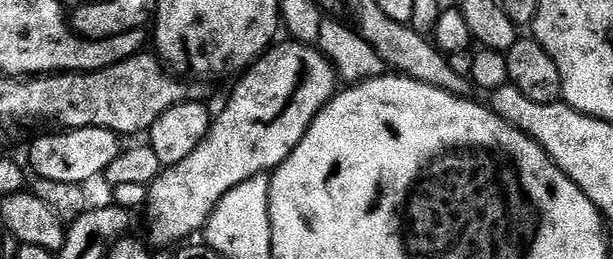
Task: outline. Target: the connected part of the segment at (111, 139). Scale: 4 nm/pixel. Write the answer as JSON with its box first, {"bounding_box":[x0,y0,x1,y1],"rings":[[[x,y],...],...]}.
{"bounding_box":[32,127,122,185],"rings":[[[74,127],[57,132],[57,135],[40,135],[32,143],[32,167],[37,171],[35,174],[46,181],[88,185],[91,179],[99,175],[101,178],[122,154],[121,136],[110,129]]]}

